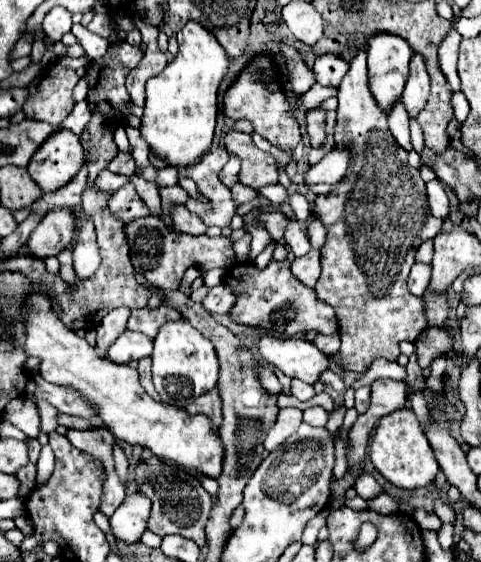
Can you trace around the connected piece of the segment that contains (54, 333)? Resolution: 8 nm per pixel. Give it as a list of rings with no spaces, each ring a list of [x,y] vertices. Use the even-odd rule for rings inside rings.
[[[28,295],[24,309],[24,353],[40,357],[40,375],[44,379],[54,385],[70,385],[76,389],[96,407],[96,415],[116,439],[130,445],[148,447],[156,457],[170,459],[192,473],[206,475],[210,479],[218,479],[222,475],[224,445],[220,433],[214,431],[214,423],[208,417],[188,415],[184,409],[154,401],[140,385],[136,369],[98,357],[86,339],[78,337],[60,321],[52,309],[52,301],[46,295]]]

